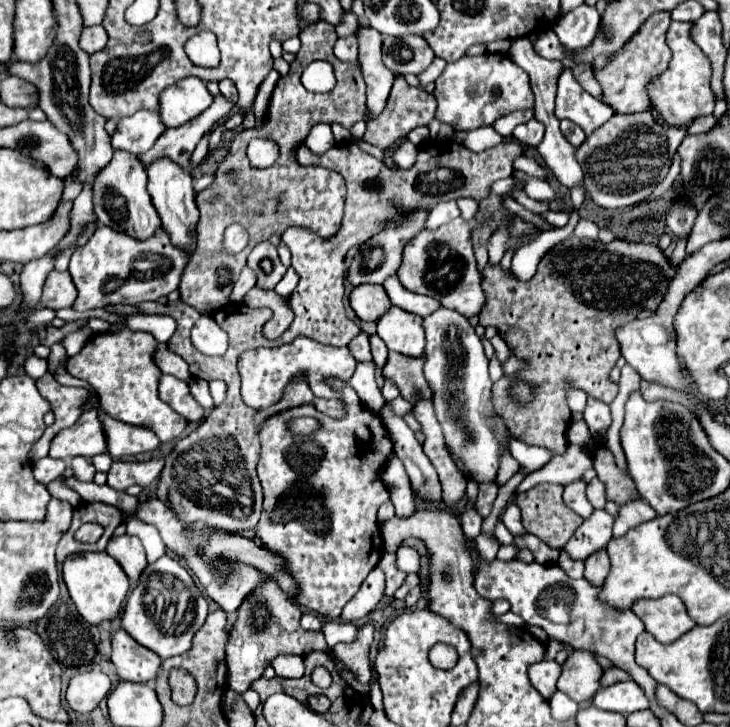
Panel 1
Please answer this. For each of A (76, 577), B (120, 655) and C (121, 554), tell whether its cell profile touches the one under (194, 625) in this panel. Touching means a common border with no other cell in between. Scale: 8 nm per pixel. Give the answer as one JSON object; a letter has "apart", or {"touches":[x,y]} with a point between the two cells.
{"A":{"touches":[124,602]},"B":{"touches":[141,644]},"C":{"touches":[139,576]}}

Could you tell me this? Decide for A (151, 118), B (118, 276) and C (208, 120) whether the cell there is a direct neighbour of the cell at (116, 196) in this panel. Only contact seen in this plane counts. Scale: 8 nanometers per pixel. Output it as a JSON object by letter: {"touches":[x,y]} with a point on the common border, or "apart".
{"A":{"touches":[126,151]},"B":{"touches":[129,235]},"C":{"touches":[140,162]}}

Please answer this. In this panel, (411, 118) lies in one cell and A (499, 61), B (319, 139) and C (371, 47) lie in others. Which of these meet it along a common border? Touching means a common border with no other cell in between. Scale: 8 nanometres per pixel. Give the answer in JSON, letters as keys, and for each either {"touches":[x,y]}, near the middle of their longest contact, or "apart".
{"A":{"touches":[436,103]},"B":"apart","C":{"touches":[387,99]}}

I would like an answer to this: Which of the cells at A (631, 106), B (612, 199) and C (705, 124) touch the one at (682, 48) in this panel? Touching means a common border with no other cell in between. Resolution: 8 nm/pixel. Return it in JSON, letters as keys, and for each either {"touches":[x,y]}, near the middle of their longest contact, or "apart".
{"A":{"touches":[663,70]},"B":{"touches":[673,125]},"C":{"touches":[697,117]}}

